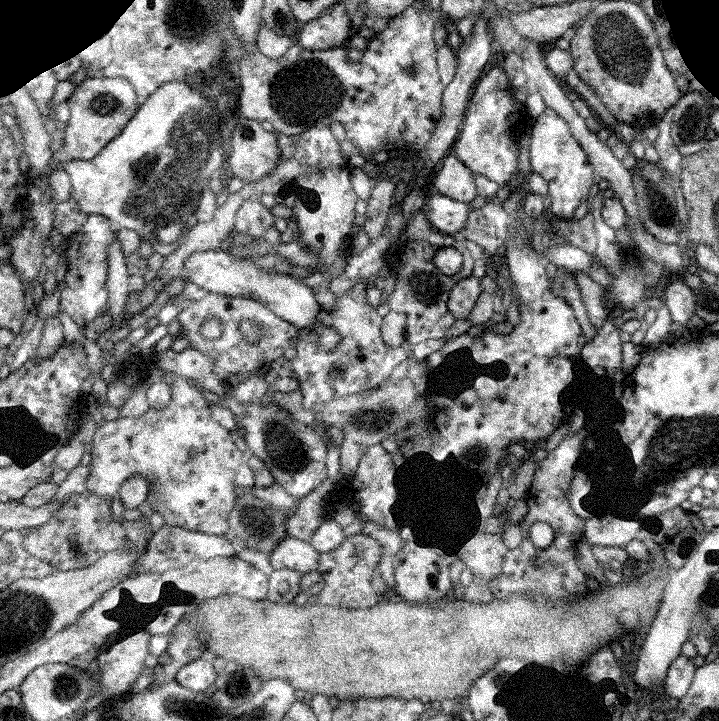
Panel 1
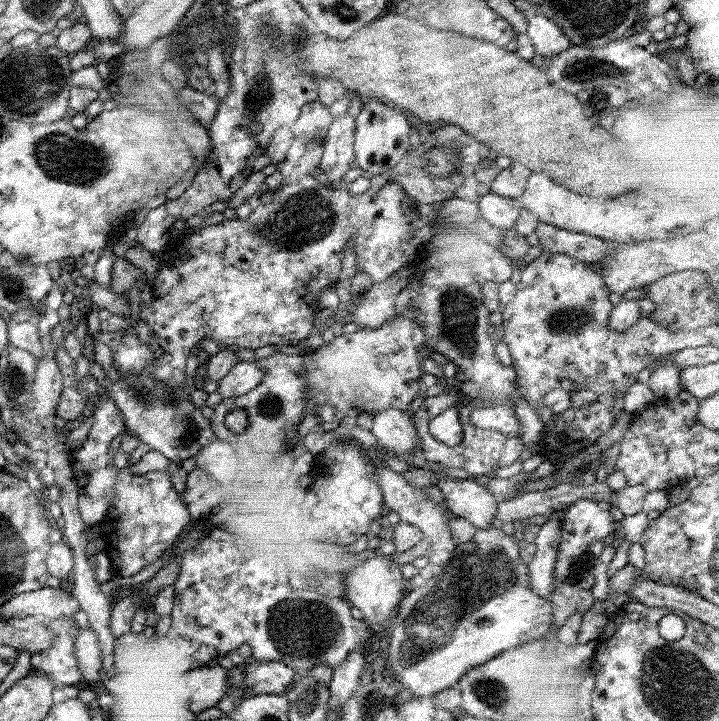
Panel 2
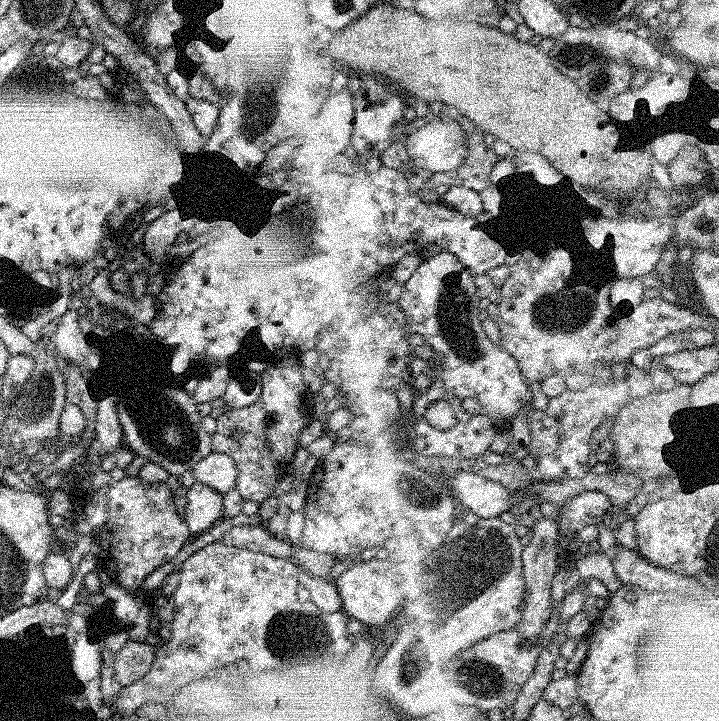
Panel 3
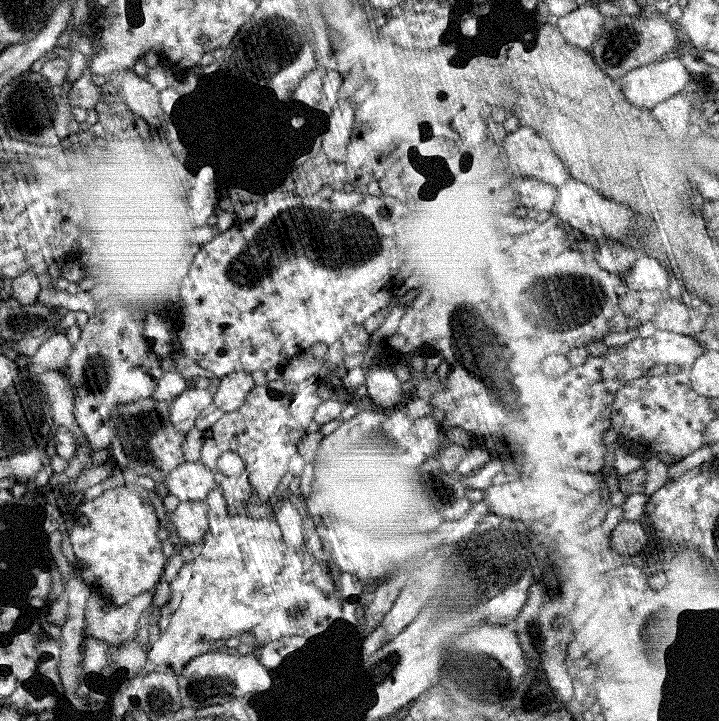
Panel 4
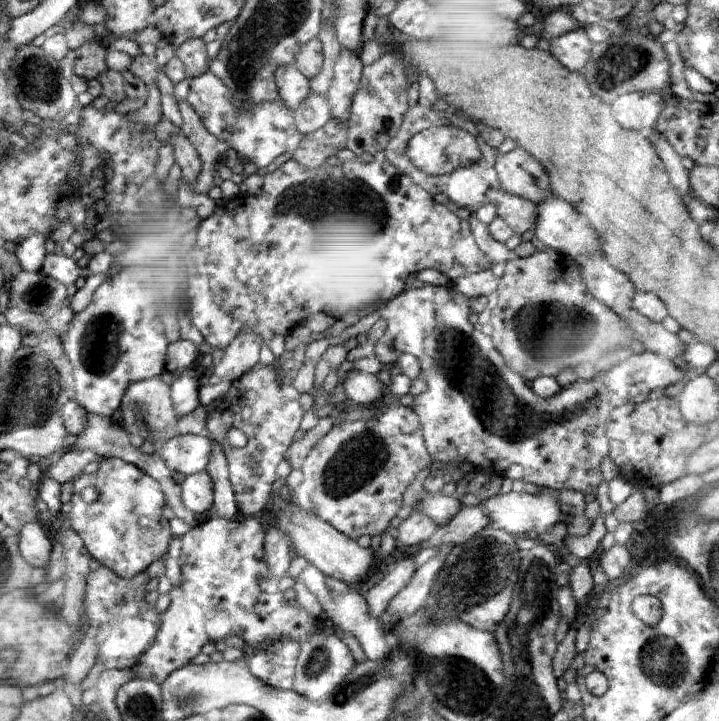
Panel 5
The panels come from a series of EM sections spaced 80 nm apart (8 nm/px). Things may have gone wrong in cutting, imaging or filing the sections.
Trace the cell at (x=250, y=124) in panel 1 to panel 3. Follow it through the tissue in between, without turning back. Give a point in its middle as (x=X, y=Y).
(x=373, y=592)

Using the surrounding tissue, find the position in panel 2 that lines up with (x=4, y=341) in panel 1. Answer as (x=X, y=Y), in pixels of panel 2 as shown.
(x=682, y=511)

